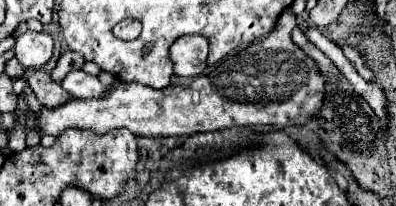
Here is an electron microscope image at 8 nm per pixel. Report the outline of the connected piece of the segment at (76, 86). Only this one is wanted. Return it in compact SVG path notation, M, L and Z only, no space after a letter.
M70 71L62 79L62 87L72 95L72 97L82 97L82 99L92 99L104 95L108 87L104 87L98 77L88 75L84 71Z

